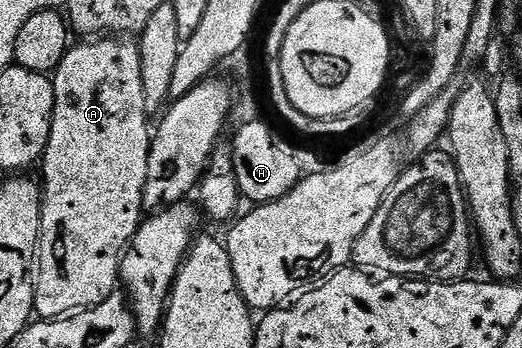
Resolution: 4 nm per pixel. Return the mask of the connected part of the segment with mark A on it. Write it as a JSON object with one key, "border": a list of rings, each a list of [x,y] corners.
{"border":[[[104,36],[99,40],[83,41],[82,44],[82,46],[73,45],[69,49],[52,78],[54,112],[52,113],[50,140],[42,159],[44,182],[42,181],[43,198],[40,203],[40,245],[38,247],[38,273],[34,278],[36,288],[34,310],[44,320],[71,316],[81,310],[90,310],[93,306],[102,304],[112,294],[117,293],[120,282],[120,261],[123,260],[124,252],[137,230],[140,229],[142,221],[143,186],[147,183],[147,158],[150,156],[153,135],[150,133],[150,128],[148,132],[150,115],[146,108],[142,88],[140,47],[135,41],[125,40],[120,36]]]}

